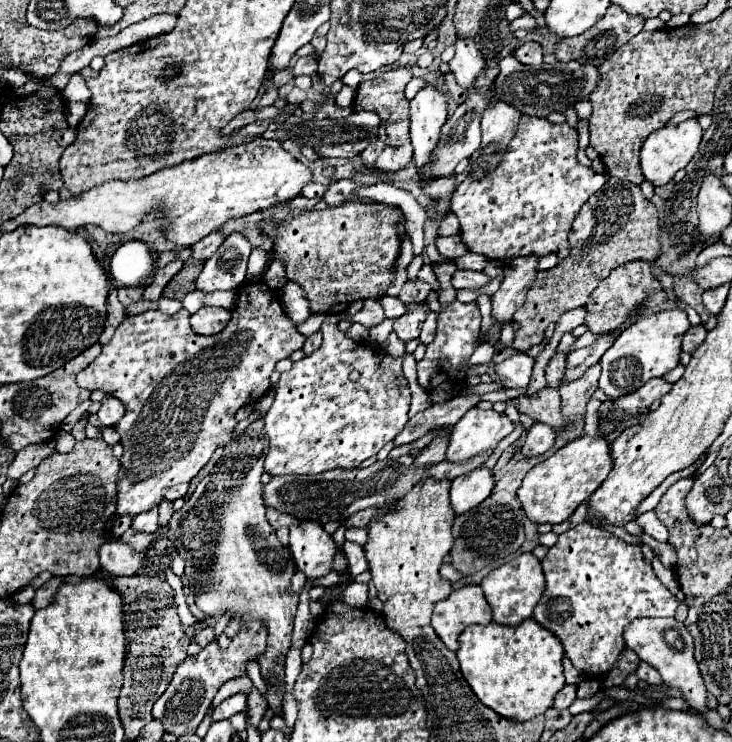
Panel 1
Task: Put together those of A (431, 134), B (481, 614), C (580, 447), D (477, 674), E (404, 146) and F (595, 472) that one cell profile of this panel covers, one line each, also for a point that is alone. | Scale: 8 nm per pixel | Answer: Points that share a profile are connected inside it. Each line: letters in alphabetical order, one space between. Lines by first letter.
A
B
C F
D
E

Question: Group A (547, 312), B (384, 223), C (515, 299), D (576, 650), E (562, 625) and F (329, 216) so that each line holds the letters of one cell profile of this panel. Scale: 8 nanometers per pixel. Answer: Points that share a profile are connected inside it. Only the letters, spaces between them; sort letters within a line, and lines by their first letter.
A
B F
C
D E

